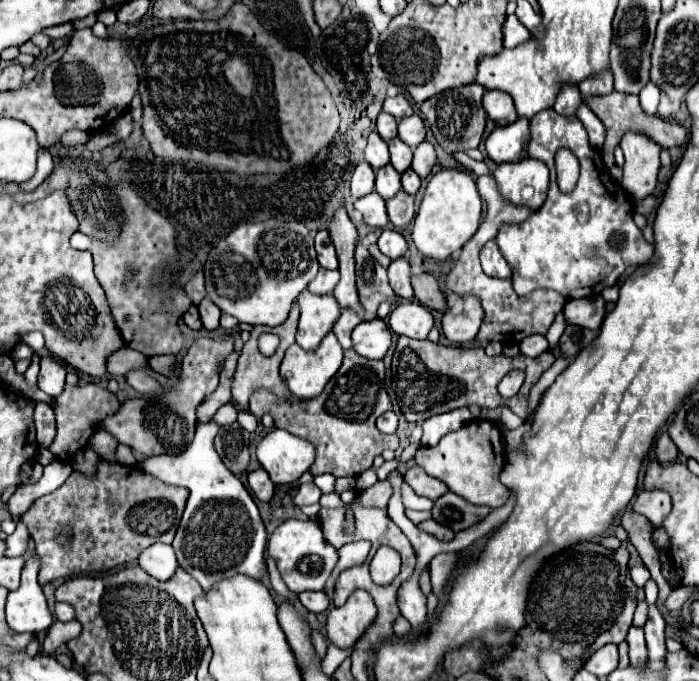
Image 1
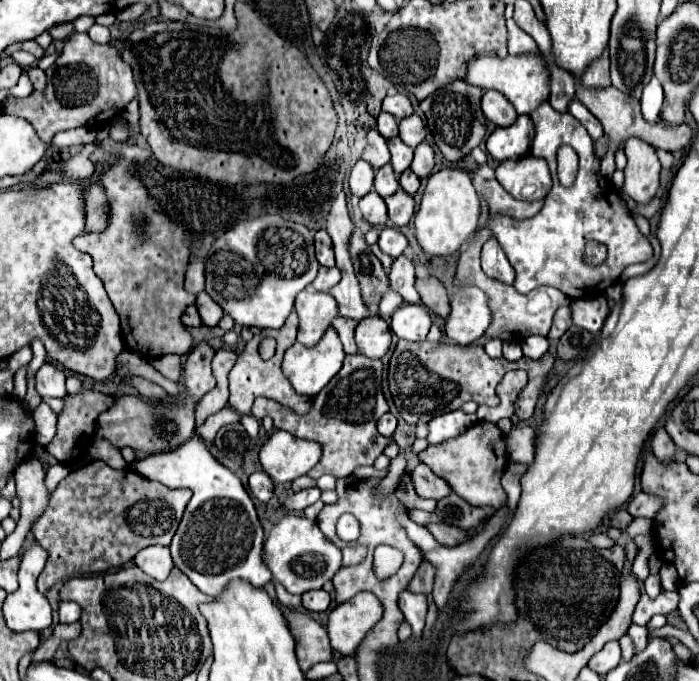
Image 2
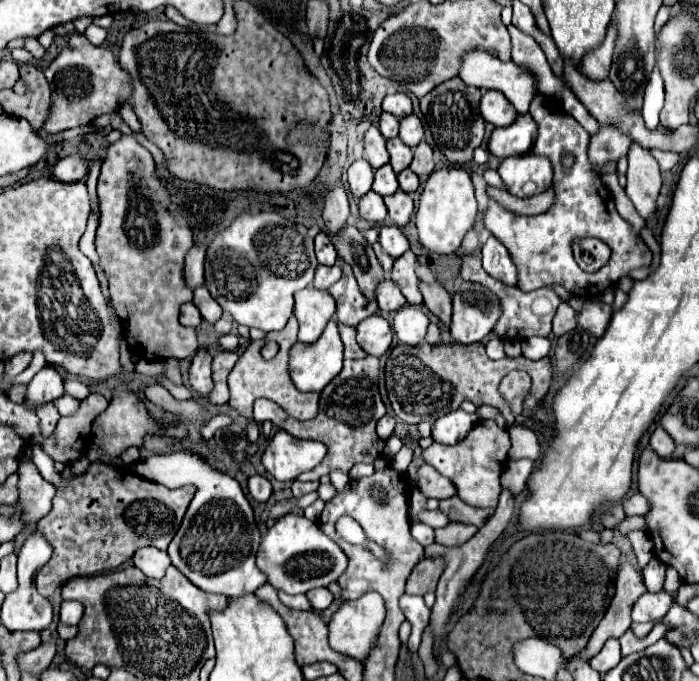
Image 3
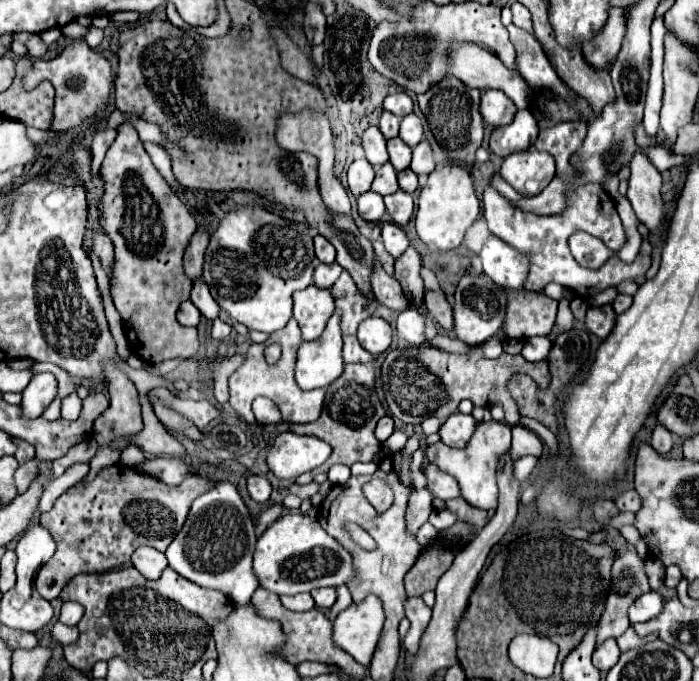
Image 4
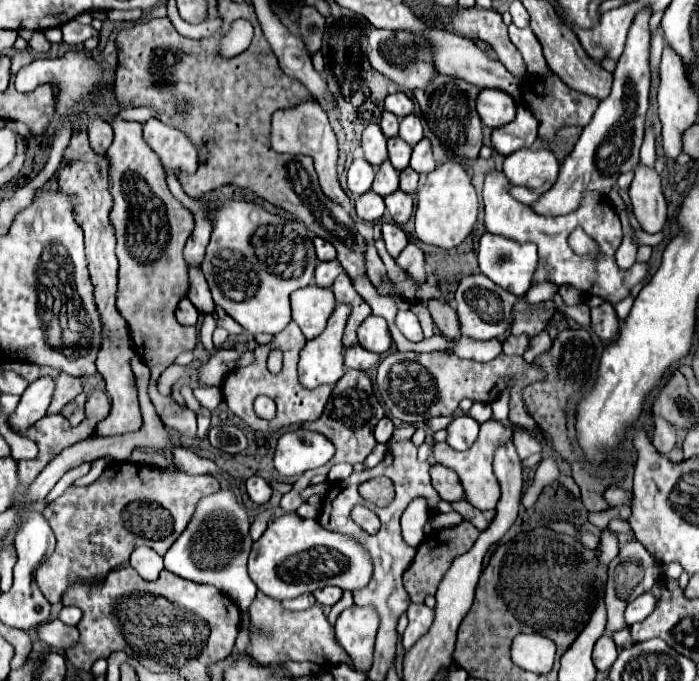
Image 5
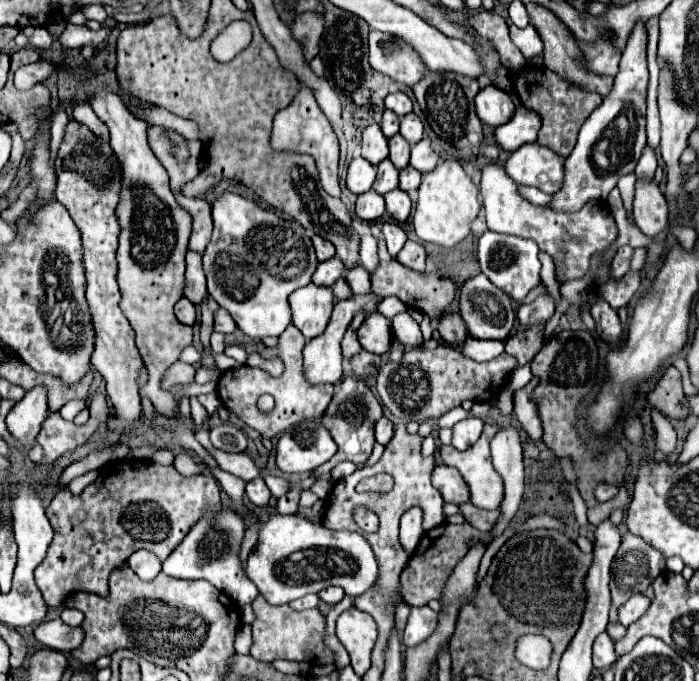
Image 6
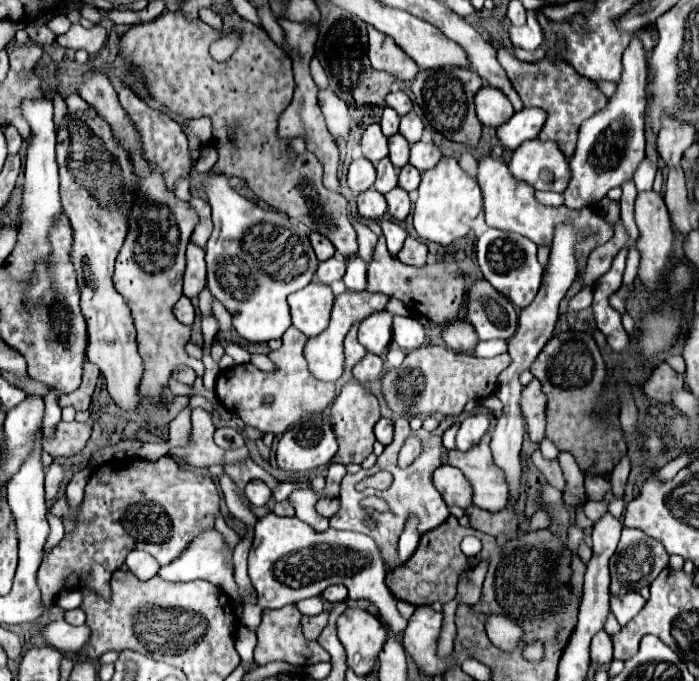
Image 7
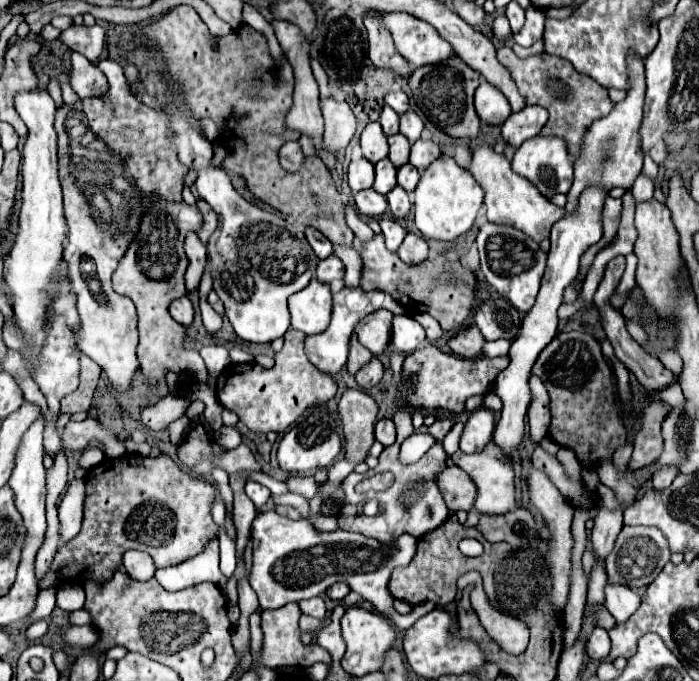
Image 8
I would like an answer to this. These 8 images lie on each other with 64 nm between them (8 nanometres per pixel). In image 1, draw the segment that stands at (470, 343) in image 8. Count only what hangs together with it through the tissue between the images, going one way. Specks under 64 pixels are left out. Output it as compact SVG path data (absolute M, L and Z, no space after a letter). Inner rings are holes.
M420 274L412 278L412 286L414 286L414 298L430 308L430 310L438 310L438 312L446 312L446 296L440 290L438 280L432 274Z

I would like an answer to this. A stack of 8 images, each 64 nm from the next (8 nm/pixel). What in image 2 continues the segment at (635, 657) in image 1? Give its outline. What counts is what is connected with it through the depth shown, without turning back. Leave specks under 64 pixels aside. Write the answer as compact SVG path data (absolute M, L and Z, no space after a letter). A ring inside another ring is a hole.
M632 624L630 630L628 630L630 638L634 640L634 646L636 646L636 652L644 650L646 648L646 636L648 636L648 628L646 626L638 626L638 624Z

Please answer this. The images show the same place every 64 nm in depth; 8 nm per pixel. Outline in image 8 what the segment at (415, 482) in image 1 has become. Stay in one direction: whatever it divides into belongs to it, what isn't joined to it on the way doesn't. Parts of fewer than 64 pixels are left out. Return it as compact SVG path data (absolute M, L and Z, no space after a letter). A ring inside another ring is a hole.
M448 466L438 476L438 484L450 512L472 510L476 500L476 484L464 470L460 470L458 466Z

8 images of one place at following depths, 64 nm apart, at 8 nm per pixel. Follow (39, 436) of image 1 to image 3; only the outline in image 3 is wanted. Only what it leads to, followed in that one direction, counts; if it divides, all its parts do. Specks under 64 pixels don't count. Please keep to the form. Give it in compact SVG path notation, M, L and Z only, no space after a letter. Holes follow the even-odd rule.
M50 402L50 404L46 404L44 408L38 408L38 412L36 412L38 416L40 416L40 428L46 432L46 436L52 432L52 428L56 426L56 422L60 420L60 414L58 414L58 410L56 410L56 406Z

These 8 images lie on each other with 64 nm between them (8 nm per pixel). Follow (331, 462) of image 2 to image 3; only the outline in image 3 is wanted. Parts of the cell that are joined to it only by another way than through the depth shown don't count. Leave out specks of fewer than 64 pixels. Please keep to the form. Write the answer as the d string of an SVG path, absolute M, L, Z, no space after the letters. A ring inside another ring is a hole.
M366 356L364 360L344 360L342 372L320 394L318 416L308 422L288 418L288 414L282 412L282 408L276 406L272 400L258 398L254 402L254 420L258 424L270 420L296 438L312 438L328 446L328 456L324 458L324 462L318 464L314 470L299 475L297 479L300 482L318 481L320 476L330 474L330 470L334 468L348 472L356 462L372 464L380 456L384 442L376 436L376 422L386 414L386 406L378 392L378 370L380 362L376 356Z

